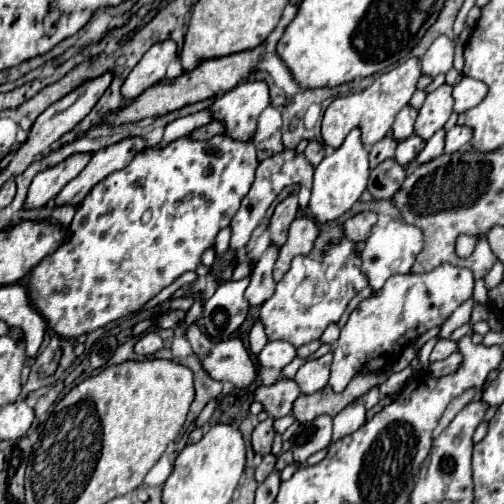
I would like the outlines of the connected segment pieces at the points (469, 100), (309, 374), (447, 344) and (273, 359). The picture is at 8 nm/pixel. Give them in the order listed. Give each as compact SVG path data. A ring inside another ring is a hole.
M463 76L461 82L453 88L455 112L465 112L465 110L477 106L485 96L487 96L487 86L481 80Z
M327 352L321 358L313 358L307 360L295 376L295 382L299 384L299 388L303 390L303 394L311 394L321 390L327 380L329 380L329 368L331 368L331 352Z
M439 340L437 344L435 344L435 348L433 348L433 352L431 352L431 358L429 358L429 362L437 362L437 360L445 360L447 356L451 356L453 352L457 350L457 344L453 342L453 340Z
M275 340L275 342L267 342L265 348L259 352L257 356L257 362L259 366L265 366L265 368L275 368L275 370L281 370L285 368L293 358L295 358L295 346L289 344L289 342L283 342L283 340Z

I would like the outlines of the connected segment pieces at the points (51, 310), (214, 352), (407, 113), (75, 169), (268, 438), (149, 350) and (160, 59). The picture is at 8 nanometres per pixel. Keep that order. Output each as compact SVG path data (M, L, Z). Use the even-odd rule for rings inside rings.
M225 134L207 142L179 138L163 150L147 148L133 162L101 180L77 208L71 222L73 236L51 256L45 256L31 272L29 296L47 320L47 324L63 338L79 338L107 322L137 312L147 300L175 282L187 270L197 270L203 250L215 244L221 228L229 226L239 210L241 198L249 192L255 178L257 154L253 142L237 142ZM151 210L151 220L143 222L143 212Z
M239 338L217 342L201 364L213 380L227 380L237 388L249 386L257 374L255 364Z
M405 106L393 124L393 136L397 140L405 140L407 136L413 134L413 126L415 126L415 118L417 118L417 110L413 106Z
M91 152L71 154L61 164L39 172L31 182L25 206L27 208L39 208L39 206L51 202L87 166L91 156L93 156Z
M269 416L265 422L259 422L253 430L253 438L251 438L251 444L253 444L253 450L261 456L269 454L271 452L271 444L273 444L273 438L275 438L275 430L273 430L273 418Z
M155 332L143 334L143 336L137 340L137 344L135 344L135 352L137 352L139 356L155 354L155 352L161 350L161 348L163 348L163 340L161 340Z
M163 40L159 44L153 44L137 62L137 66L131 70L131 74L125 78L121 86L121 96L125 100L133 100L149 86L161 82L165 78L169 62L175 56L177 56L177 44L173 40Z

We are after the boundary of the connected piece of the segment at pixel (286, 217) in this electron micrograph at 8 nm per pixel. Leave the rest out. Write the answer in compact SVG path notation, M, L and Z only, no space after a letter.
M289 194L283 202L277 204L277 208L275 208L273 216L271 216L271 224L269 224L271 242L275 242L277 246L283 246L283 244L285 244L289 224L291 224L293 218L297 216L297 210L299 210L297 194Z

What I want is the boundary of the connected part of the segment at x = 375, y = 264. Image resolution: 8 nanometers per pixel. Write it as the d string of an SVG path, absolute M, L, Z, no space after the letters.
M391 220L385 226L373 226L371 236L365 242L365 248L361 252L363 258L363 272L369 278L369 284L373 290L381 290L385 280L395 274L407 274L417 258L417 254L423 248L423 234L413 224L407 224L403 220Z

